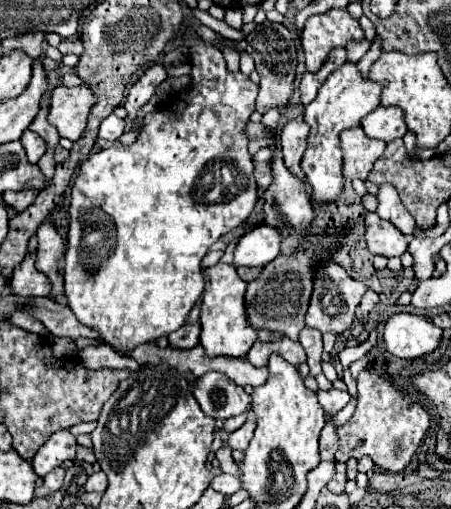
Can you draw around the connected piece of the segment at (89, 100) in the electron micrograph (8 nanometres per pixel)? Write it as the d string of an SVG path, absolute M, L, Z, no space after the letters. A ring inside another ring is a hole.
M60 85L52 91L48 121L58 129L60 137L78 141L86 129L88 123L86 119L94 103L96 97L88 85L80 85L80 87Z

